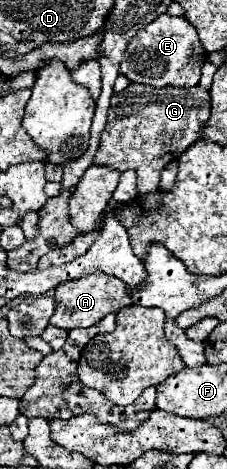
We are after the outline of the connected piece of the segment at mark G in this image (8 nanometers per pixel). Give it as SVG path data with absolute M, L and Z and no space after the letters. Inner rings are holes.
M131 83L121 93L113 93L111 107L115 107L115 119L109 119L101 143L95 155L95 165L103 165L117 171L133 169L137 175L137 193L147 195L159 189L159 177L163 167L177 159L187 145L201 139L201 129L209 119L211 97L207 89L191 87L147 87Z

